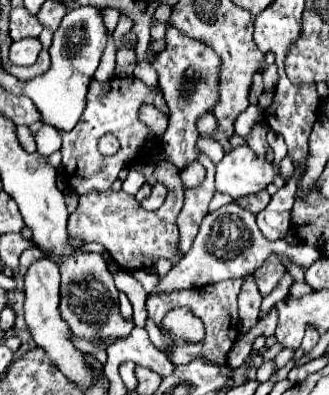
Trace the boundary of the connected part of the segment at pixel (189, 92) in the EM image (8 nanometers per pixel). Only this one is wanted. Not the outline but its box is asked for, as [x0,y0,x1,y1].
[150,26,220,168]

